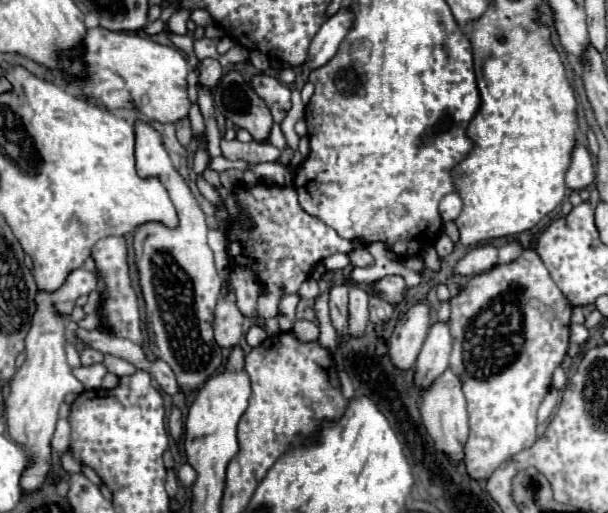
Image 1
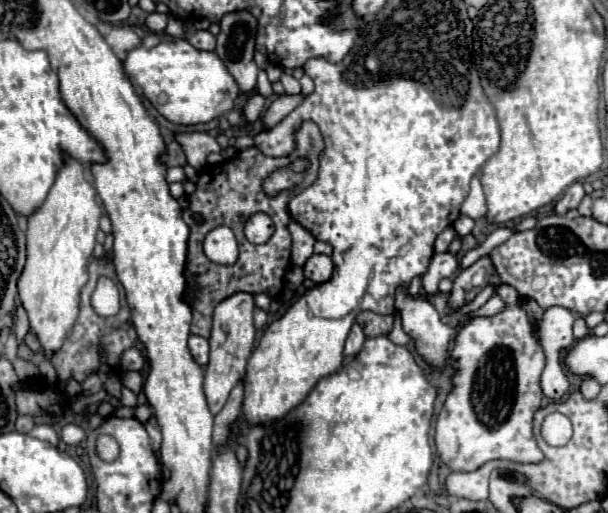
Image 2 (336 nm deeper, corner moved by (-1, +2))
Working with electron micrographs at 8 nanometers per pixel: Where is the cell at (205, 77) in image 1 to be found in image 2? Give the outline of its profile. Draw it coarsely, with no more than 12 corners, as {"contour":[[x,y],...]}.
{"contour":[[192,32],[188,42],[198,50],[214,52],[216,38],[210,32]]}

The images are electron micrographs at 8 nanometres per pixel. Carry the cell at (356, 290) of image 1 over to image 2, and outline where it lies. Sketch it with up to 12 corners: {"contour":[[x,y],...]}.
{"contour":[[354,324],[346,338],[344,354],[356,356],[366,336]]}

